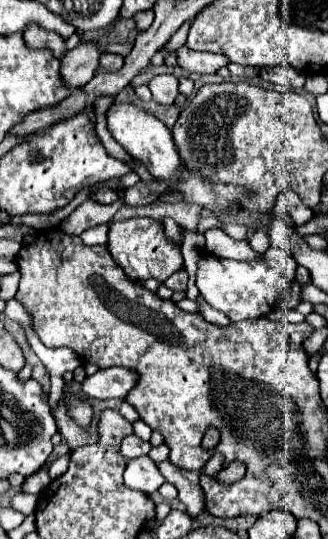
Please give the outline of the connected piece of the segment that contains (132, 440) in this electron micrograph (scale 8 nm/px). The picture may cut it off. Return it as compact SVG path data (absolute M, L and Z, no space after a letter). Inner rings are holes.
M127 435L121 443L121 455L127 459L135 459L141 455L147 455L151 451L149 441L141 441L137 435Z

